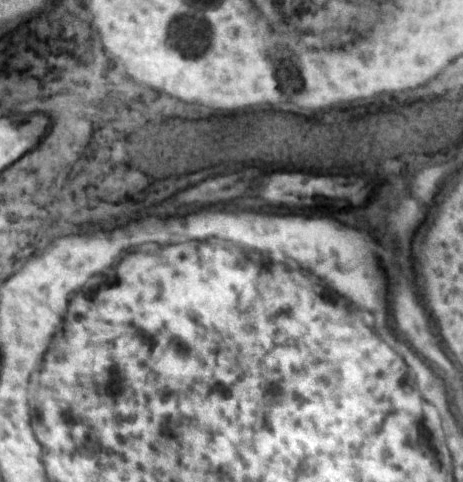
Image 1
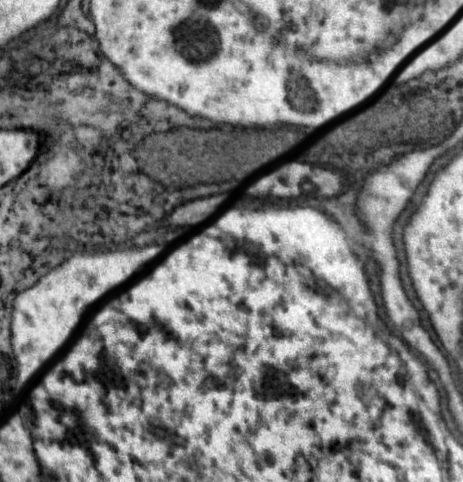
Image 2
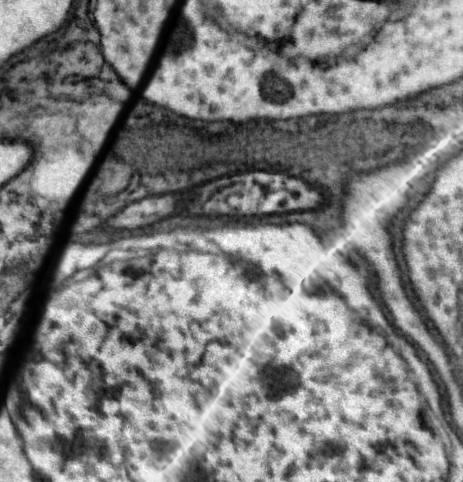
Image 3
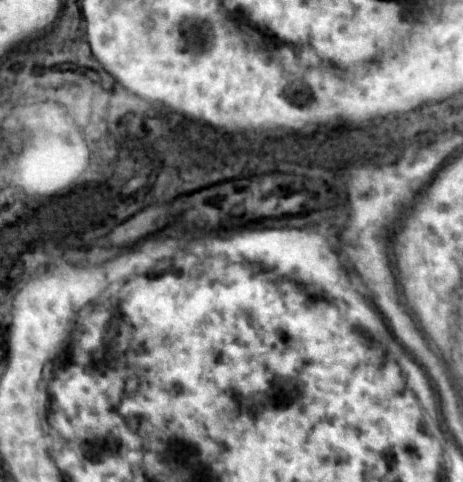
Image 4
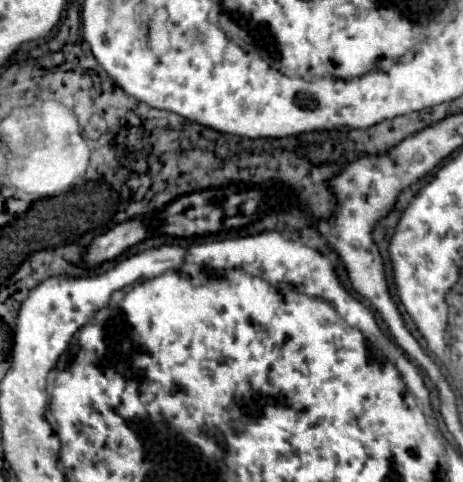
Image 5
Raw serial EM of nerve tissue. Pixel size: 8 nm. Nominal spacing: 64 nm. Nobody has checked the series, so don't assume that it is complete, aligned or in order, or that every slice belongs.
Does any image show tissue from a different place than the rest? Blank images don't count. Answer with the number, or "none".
none

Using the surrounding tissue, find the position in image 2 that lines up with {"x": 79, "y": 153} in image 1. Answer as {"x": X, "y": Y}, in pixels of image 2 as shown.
{"x": 87, "y": 162}

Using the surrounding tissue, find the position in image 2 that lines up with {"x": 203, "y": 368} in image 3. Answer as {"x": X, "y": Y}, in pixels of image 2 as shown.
{"x": 211, "y": 358}

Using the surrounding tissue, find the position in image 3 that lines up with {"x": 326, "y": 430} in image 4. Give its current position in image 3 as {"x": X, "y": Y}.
{"x": 322, "y": 422}

